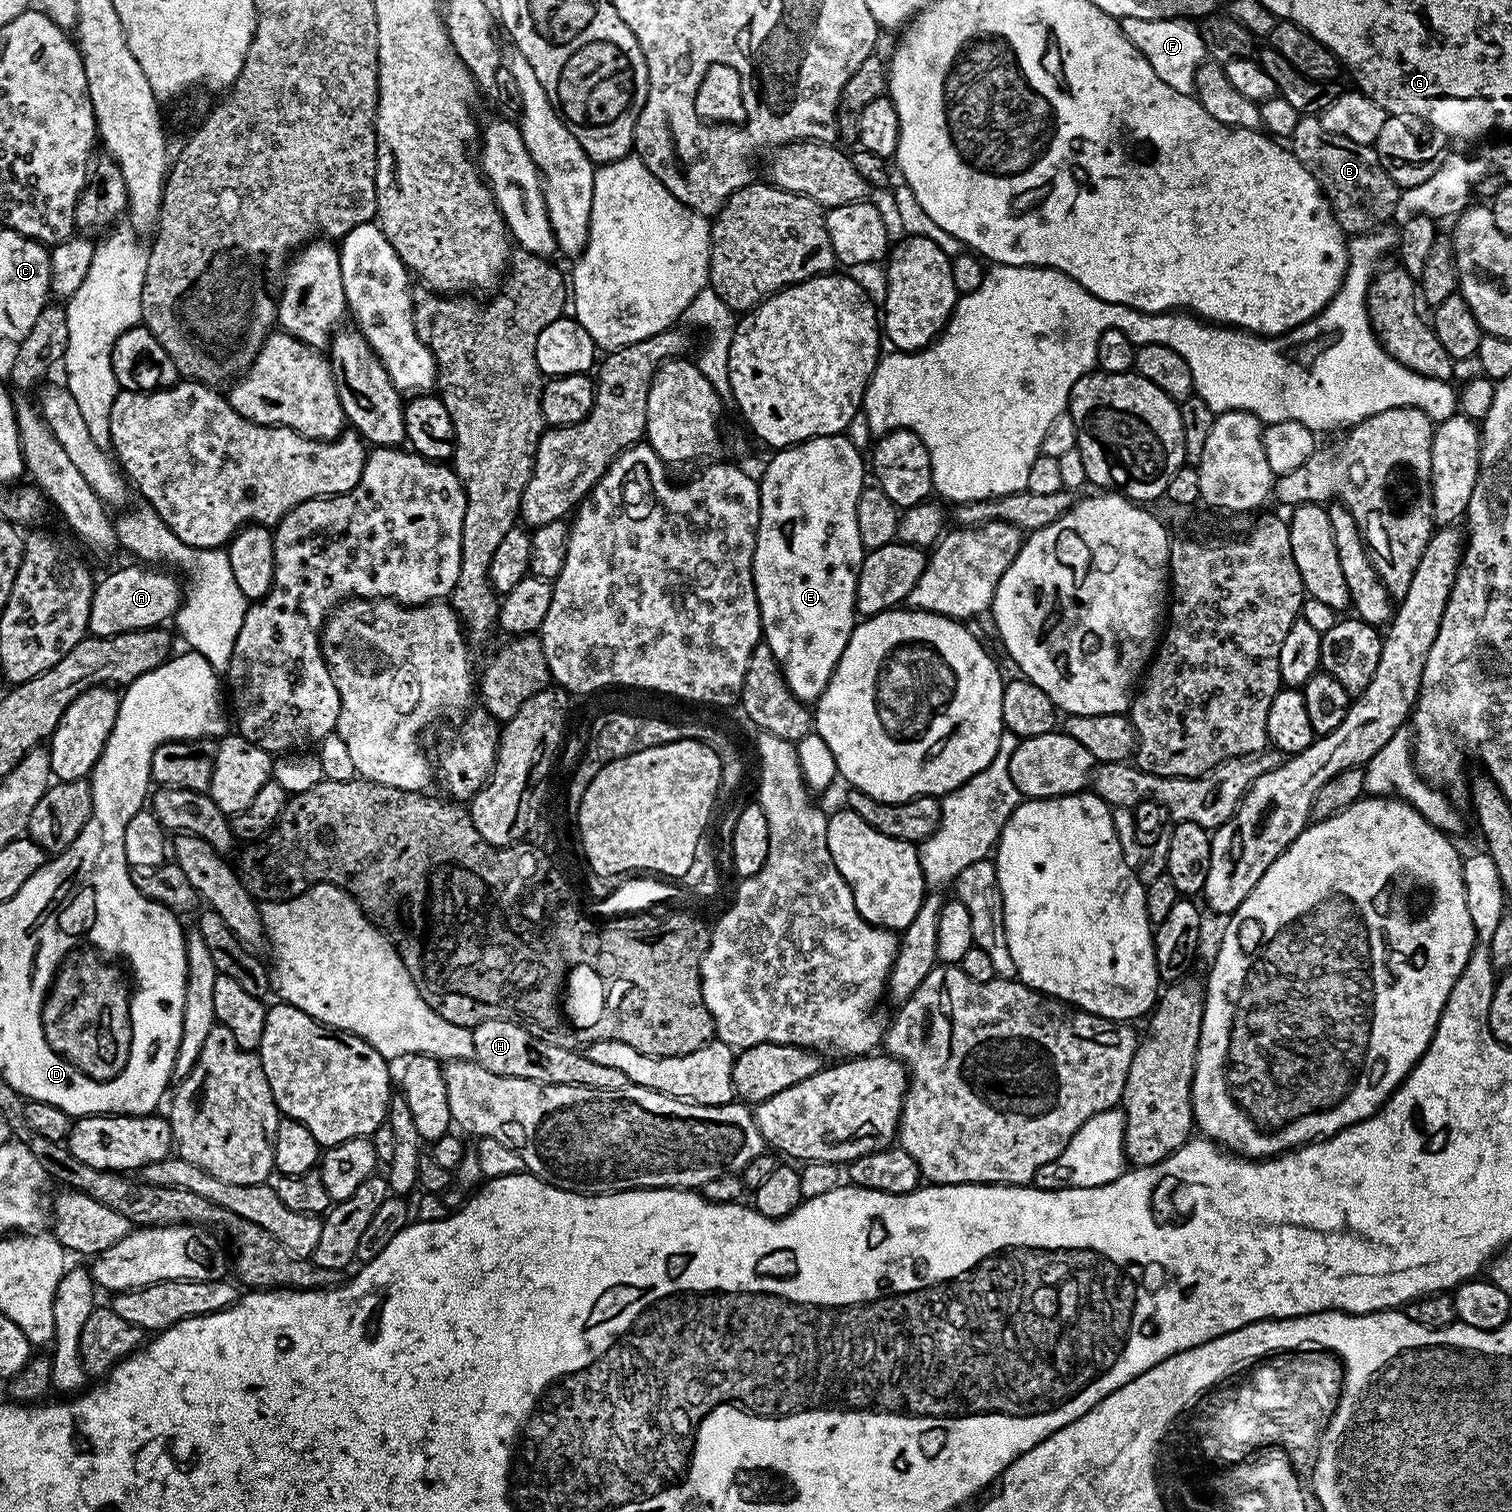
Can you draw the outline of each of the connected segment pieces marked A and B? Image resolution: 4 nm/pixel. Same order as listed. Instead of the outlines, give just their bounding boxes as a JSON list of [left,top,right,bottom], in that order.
[[88,562,182,638],[1290,115,1402,237]]

